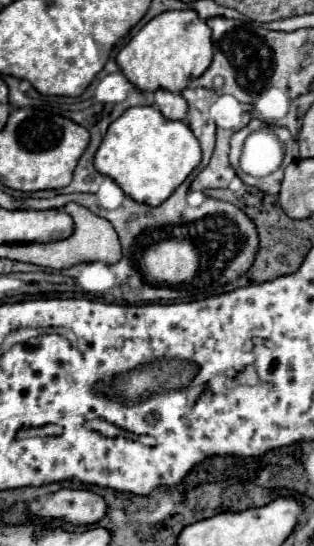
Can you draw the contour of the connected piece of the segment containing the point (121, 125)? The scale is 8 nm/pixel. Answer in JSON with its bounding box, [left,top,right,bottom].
[95,107,201,205]

